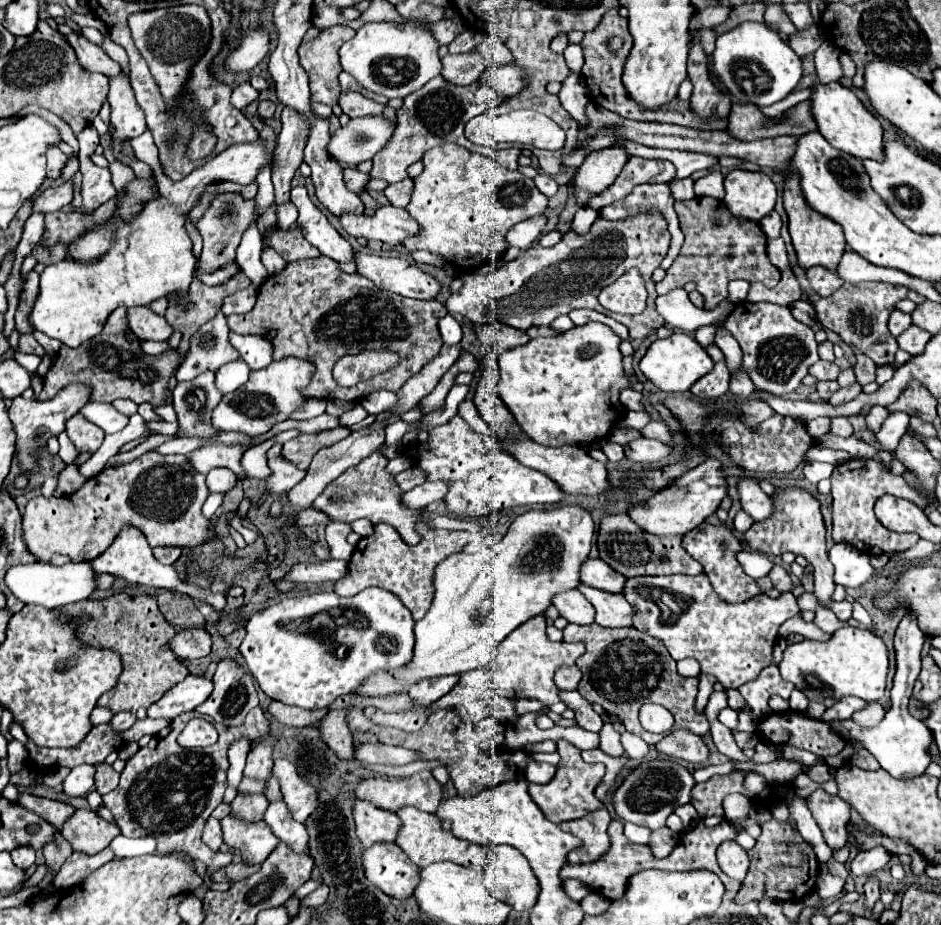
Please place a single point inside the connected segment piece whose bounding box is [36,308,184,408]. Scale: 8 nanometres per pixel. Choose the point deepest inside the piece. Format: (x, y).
(115, 367)

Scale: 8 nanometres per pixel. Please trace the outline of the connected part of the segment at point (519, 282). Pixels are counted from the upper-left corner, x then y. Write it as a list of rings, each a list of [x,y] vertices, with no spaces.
[[[638,212],[626,220],[596,218],[586,234],[568,230],[562,240],[552,248],[532,246],[512,262],[493,268],[490,274],[464,274],[464,286],[454,292],[446,306],[464,314],[472,324],[508,324],[518,330],[530,326],[548,326],[562,314],[570,314],[576,308],[588,308],[608,314],[598,302],[600,288],[612,284],[616,276],[622,276],[628,268],[638,268],[644,274],[648,290],[646,312],[638,316],[614,314],[612,318],[622,322],[630,330],[630,338],[646,338],[650,330],[664,326],[664,318],[656,311],[658,296],[652,282],[652,272],[660,266],[670,246],[670,232],[660,212]]]

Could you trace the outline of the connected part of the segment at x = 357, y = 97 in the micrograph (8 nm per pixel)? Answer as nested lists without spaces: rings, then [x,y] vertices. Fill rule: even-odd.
[[[344,92],[338,100],[340,108],[344,114],[348,114],[350,118],[358,118],[358,116],[372,116],[372,114],[382,114],[382,104],[364,98],[360,92]]]

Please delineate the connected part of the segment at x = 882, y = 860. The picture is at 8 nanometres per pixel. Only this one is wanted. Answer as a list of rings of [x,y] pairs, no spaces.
[[[876,846],[872,850],[866,850],[866,852],[860,852],[852,862],[850,862],[850,874],[854,876],[872,876],[874,872],[886,868],[886,864],[892,860],[892,854],[882,848],[882,846]]]

